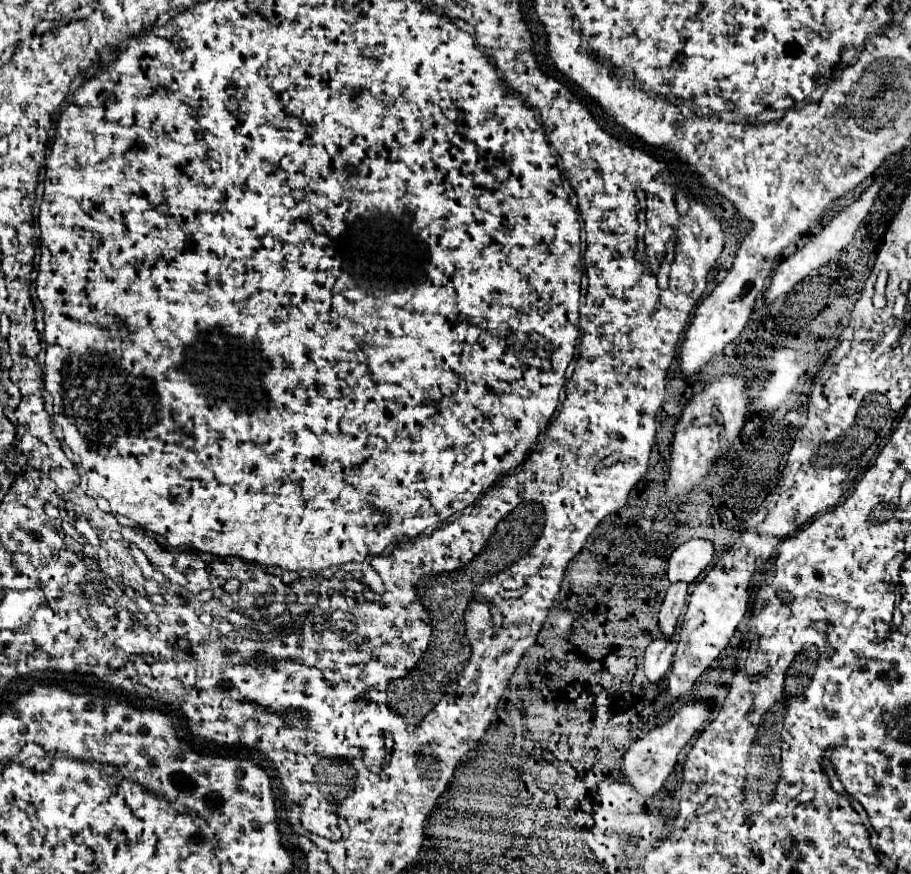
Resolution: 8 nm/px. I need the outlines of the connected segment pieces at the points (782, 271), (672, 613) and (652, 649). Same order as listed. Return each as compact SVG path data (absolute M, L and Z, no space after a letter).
M881 184L869 186L869 188L861 194L859 200L855 200L847 210L839 212L839 214L831 220L831 224L827 224L817 236L811 238L809 244L805 244L805 246L803 246L799 252L795 252L793 256L785 258L785 260L779 264L779 268L775 270L773 280L771 280L771 286L769 286L769 290L765 292L767 302L773 302L777 296L781 296L781 294L793 290L793 286L795 286L797 282L801 282L805 276L809 276L809 274L811 274L813 270L817 270L819 266L827 264L839 250L843 250L843 248L851 242L851 238L853 238L855 230L859 228L859 224L861 224L861 222L865 220L865 216L869 214L869 208L871 208L871 204L873 204L873 200L875 200L875 196L877 196L879 190L881 190Z
M675 582L669 586L665 600L661 604L661 612L659 612L659 626L663 630L665 636L671 636L675 632L679 614L683 610L685 598L687 598L687 582Z
M659 638L659 640L653 640L645 650L645 676L651 682L659 682L669 670L675 654L675 648L669 648L669 646L671 646L669 638Z

